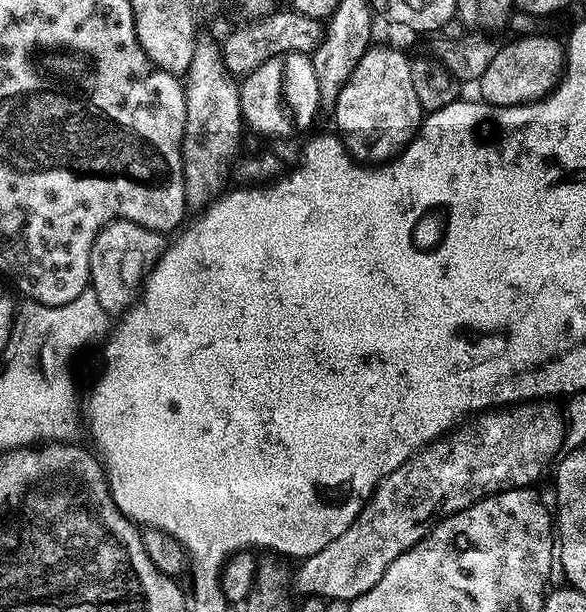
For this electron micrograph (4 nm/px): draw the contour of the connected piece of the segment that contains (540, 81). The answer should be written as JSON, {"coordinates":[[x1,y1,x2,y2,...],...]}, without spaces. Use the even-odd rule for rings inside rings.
{"coordinates":[[541,35,517,36,510,44,498,47,495,58,491,58,479,81,479,96,484,103,494,106,530,104,557,87,565,70,565,48,562,41,560,44,549,36]]}

